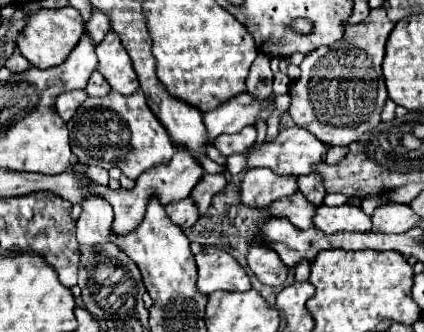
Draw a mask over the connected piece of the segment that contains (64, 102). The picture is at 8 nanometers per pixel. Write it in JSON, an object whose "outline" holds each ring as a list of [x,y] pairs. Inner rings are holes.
{"outline":[[[66,91],[66,93],[62,93],[62,95],[56,99],[56,111],[58,111],[58,115],[60,115],[64,121],[68,121],[68,119],[76,113],[78,105],[80,105],[86,97],[88,97],[88,95],[86,95],[84,91]]]}

